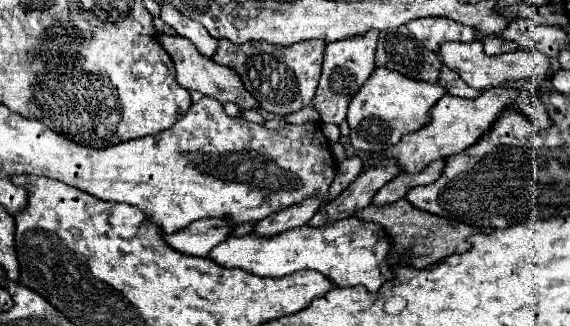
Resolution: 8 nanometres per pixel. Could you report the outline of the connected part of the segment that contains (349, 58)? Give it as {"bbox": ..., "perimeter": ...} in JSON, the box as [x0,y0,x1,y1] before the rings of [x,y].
{"bbox":[312,32,378,124],"perimeter":[[[368,32],[366,36],[362,36],[362,40],[342,40],[338,44],[326,44],[322,76],[320,76],[318,92],[312,102],[324,124],[326,122],[342,124],[346,120],[346,110],[352,96],[362,88],[362,84],[376,70],[376,62],[374,62],[376,40],[378,40],[378,32]]]}

